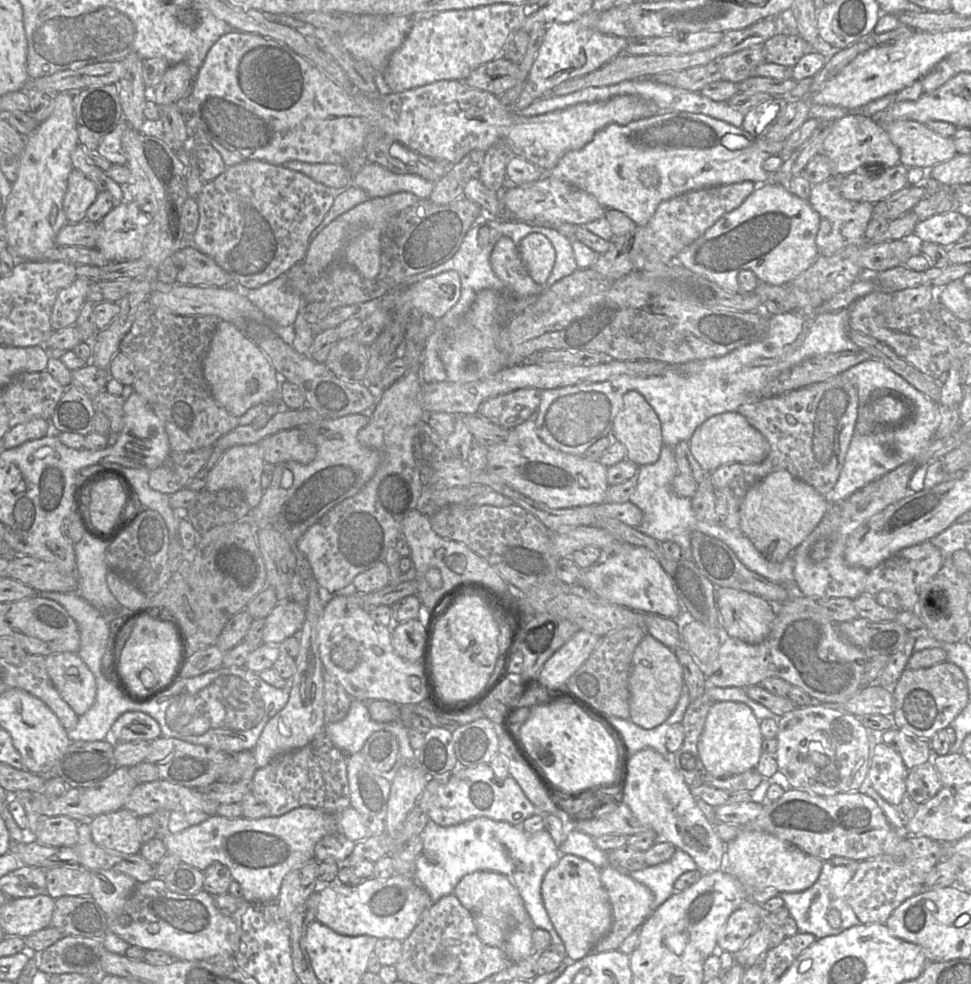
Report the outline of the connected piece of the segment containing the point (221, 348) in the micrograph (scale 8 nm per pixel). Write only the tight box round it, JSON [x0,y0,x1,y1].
[203,321,282,417]

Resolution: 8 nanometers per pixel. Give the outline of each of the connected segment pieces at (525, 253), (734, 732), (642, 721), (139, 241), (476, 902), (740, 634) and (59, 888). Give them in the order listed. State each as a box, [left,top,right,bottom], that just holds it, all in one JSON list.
[[518,233,556,287],[698,702,763,778],[629,633,683,729],[96,201,151,262],[453,871,535,963],[717,588,776,644],[45,866,91,899]]

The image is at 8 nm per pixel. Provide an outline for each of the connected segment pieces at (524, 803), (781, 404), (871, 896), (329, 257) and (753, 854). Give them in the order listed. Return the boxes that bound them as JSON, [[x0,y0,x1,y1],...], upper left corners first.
[[428,764,536,827],[710,373,860,530],[848,835,945,924],[304,192,420,279],[723,831,823,900]]

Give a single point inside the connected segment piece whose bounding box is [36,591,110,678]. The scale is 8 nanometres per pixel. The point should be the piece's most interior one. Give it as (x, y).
(94, 630)

